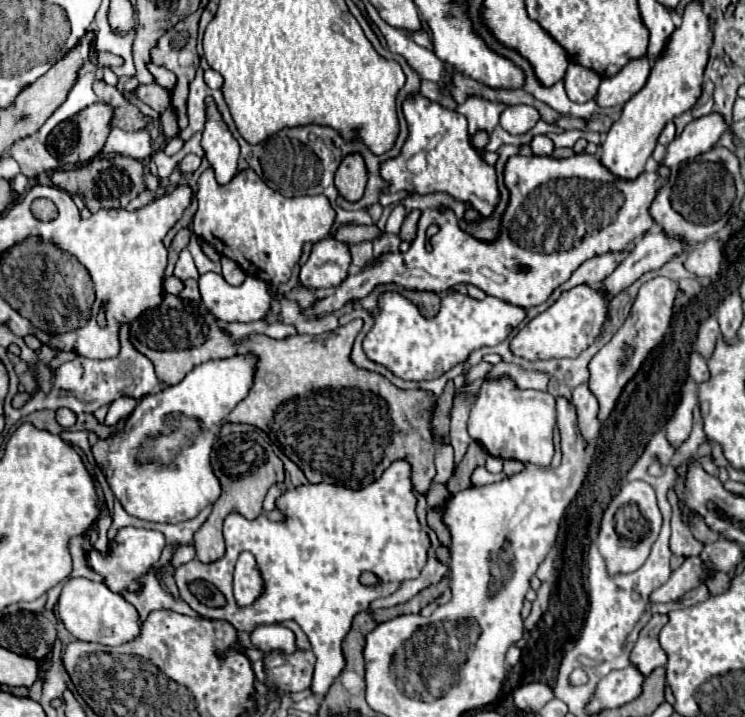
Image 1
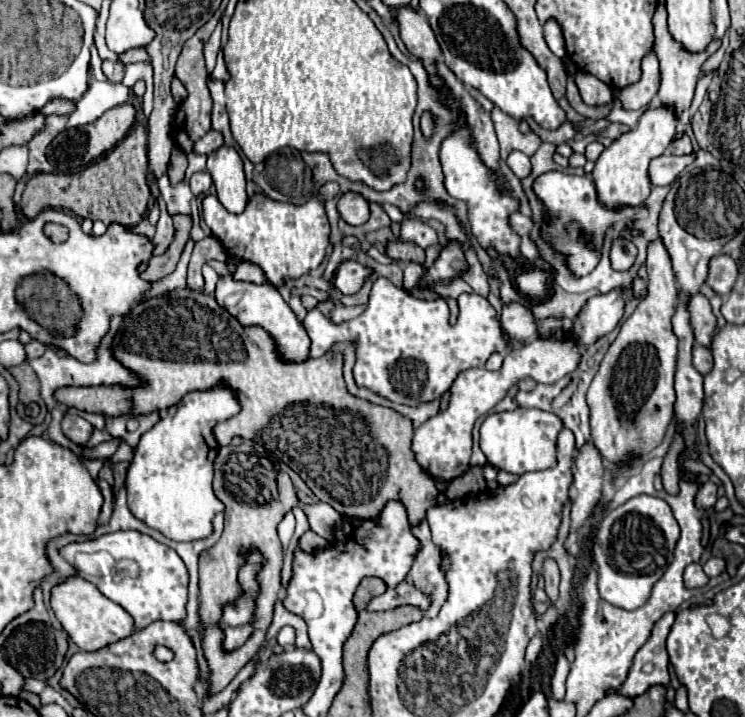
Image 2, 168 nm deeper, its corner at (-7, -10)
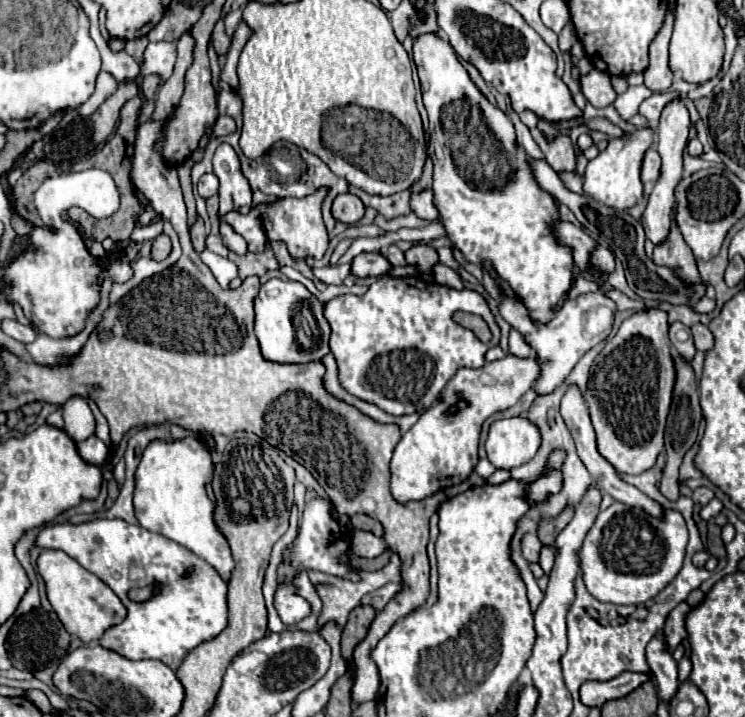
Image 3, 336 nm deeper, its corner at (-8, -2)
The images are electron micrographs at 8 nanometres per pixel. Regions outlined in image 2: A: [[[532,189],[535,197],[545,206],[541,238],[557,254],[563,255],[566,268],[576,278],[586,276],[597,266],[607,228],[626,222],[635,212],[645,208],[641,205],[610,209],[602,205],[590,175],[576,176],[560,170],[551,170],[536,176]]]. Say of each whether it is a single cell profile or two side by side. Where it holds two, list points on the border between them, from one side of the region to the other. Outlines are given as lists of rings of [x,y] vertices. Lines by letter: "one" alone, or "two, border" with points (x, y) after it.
A: one

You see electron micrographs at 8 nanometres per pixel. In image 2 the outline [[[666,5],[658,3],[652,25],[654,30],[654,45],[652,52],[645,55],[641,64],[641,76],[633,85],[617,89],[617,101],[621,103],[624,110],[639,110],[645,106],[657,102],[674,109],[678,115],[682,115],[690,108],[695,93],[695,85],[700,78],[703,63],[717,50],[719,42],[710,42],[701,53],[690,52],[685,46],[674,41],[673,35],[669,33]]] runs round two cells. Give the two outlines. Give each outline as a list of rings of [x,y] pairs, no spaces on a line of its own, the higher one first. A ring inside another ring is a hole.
[[[658,3],[652,25],[654,30],[654,45],[652,52],[655,52],[660,66],[660,88],[656,94],[655,102],[660,105],[667,105],[674,109],[678,115],[682,115],[686,109],[690,108],[695,93],[695,85],[700,78],[703,63],[717,50],[719,42],[710,42],[701,53],[690,52],[685,46],[674,41],[673,35],[669,33],[667,21],[666,5]]]
[[[655,52],[645,55],[641,64],[641,76],[633,85],[617,89],[617,101],[624,110],[639,110],[655,102],[660,88],[660,66]]]

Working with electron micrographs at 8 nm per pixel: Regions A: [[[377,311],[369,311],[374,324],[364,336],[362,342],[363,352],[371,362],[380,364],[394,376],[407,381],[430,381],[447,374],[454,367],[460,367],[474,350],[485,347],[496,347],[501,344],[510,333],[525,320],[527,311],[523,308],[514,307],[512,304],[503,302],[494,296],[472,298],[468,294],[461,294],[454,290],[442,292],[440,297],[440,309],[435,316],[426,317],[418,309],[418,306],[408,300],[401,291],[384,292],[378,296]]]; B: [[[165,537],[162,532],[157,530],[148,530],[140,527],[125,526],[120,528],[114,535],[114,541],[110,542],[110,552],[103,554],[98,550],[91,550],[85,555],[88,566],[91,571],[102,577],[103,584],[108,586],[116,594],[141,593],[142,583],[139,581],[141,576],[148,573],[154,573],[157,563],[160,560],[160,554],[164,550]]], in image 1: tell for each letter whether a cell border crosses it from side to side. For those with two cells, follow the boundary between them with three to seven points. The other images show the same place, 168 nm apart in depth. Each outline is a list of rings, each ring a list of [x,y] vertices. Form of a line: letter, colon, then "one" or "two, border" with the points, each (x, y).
A: one
B: one

